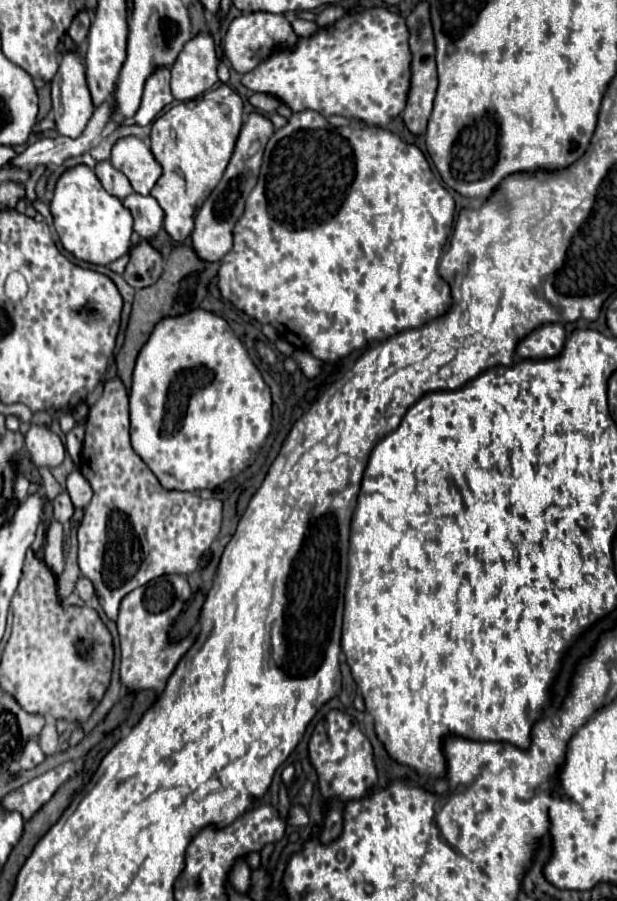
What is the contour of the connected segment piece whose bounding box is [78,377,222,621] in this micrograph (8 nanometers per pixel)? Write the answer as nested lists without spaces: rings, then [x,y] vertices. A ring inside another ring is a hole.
[[[118,377],[104,385],[104,393],[90,407],[86,421],[86,439],[80,455],[80,471],[92,485],[94,497],[84,509],[84,519],[78,527],[78,567],[80,575],[90,579],[98,601],[108,615],[108,619],[118,619],[118,609],[122,599],[152,581],[168,573],[190,575],[200,565],[210,551],[212,541],[220,533],[222,523],[222,501],[220,499],[200,499],[196,493],[166,491],[148,465],[130,445],[130,421],[128,421],[128,395]]]

